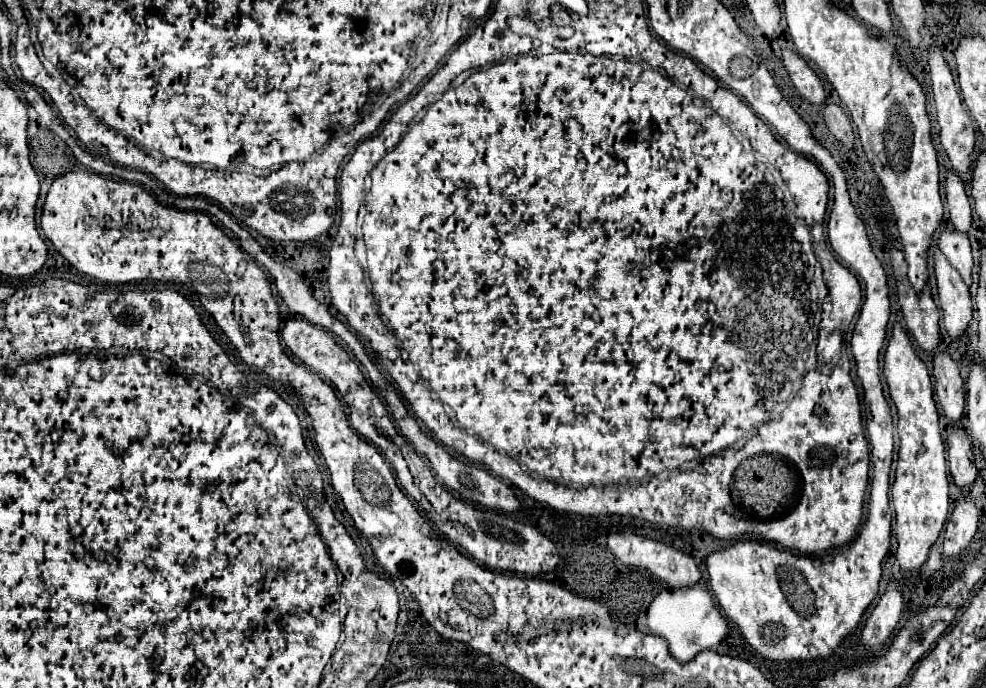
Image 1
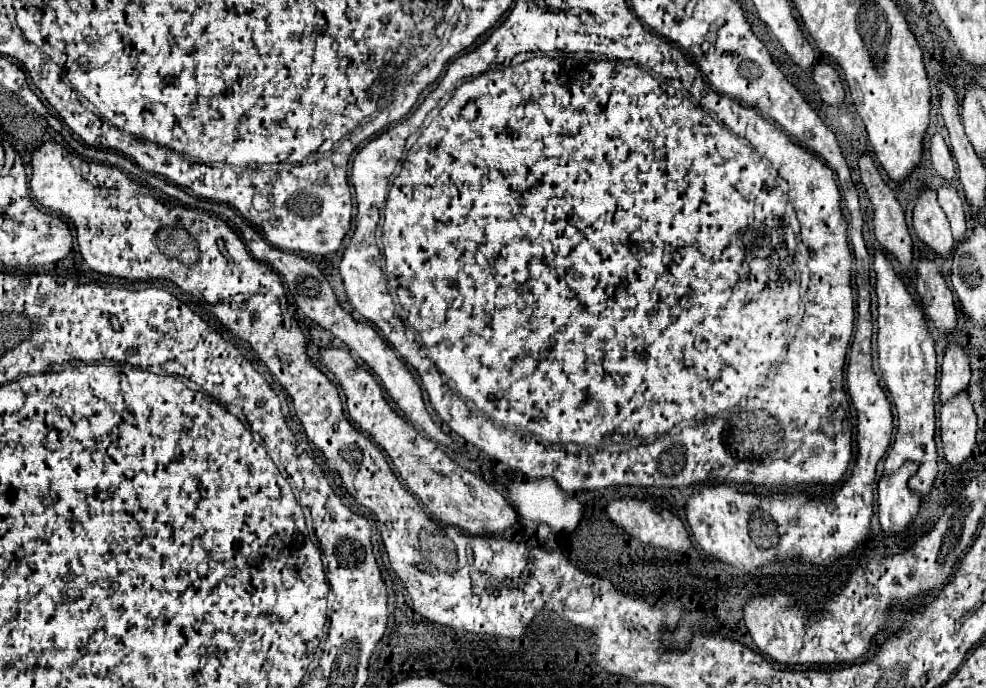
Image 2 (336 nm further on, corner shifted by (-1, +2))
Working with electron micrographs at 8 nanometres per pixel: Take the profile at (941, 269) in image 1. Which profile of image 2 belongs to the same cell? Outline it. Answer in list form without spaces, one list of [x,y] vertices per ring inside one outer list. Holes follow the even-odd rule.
[[[921,188],[915,208],[913,208],[913,230],[915,234],[943,258],[949,256],[953,248],[951,228],[947,224],[945,212],[939,208],[937,192]]]

